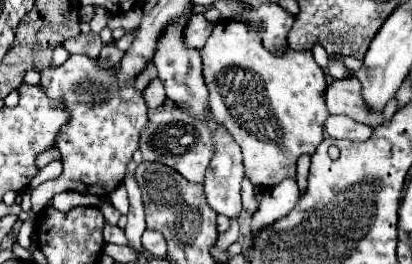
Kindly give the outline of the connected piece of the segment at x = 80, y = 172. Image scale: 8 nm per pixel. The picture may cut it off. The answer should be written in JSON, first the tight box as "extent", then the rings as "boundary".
{"extent":[32,55,148,215],"boundary":[[[70,55],[68,61],[62,67],[48,67],[42,71],[42,81],[40,89],[54,99],[66,101],[66,107],[70,109],[72,119],[62,127],[62,133],[58,133],[58,149],[62,153],[62,163],[64,163],[64,173],[62,177],[54,181],[44,181],[32,191],[32,209],[36,215],[40,215],[52,201],[56,193],[62,191],[78,191],[78,193],[92,193],[98,197],[110,195],[124,179],[126,165],[132,159],[134,151],[140,147],[140,133],[148,125],[148,107],[144,97],[134,89],[118,89],[114,85],[114,69],[100,69],[98,61],[82,55]]]}

